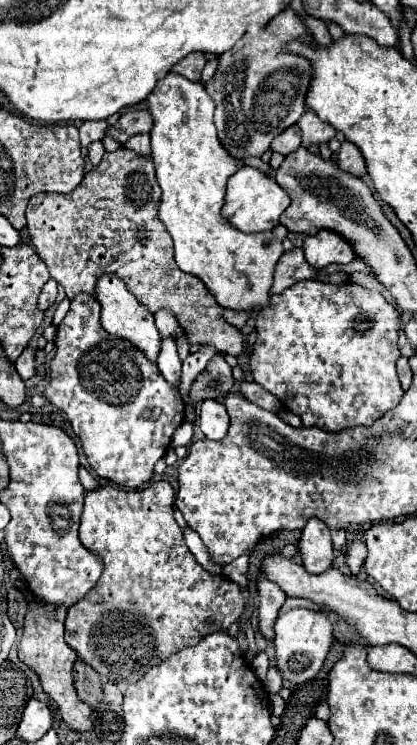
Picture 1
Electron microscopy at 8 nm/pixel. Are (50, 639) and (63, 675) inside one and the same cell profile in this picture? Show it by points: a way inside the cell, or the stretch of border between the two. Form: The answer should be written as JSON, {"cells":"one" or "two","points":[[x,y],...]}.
{"cells":"one","points":[[53,675]]}

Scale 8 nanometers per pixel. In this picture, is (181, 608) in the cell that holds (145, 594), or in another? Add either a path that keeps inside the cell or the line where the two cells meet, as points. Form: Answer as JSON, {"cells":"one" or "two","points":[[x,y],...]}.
{"cells":"one","points":[[164,602]]}

